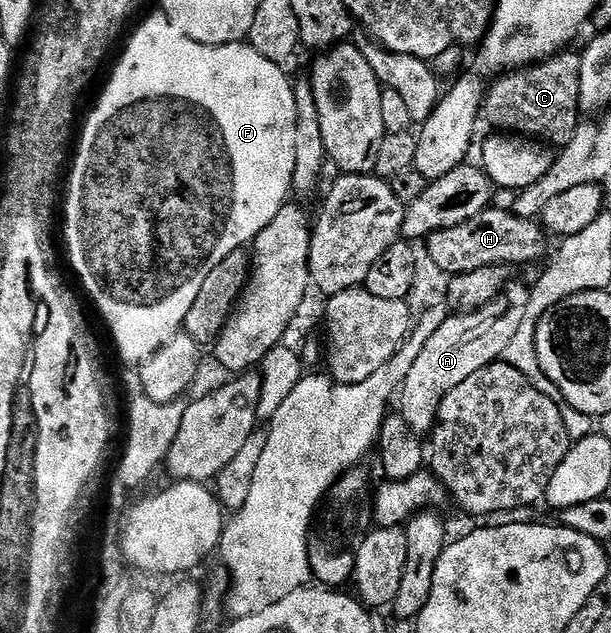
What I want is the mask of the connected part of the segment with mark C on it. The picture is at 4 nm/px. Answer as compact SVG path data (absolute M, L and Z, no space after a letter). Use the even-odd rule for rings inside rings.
M570 52L556 53L552 57L547 57L545 61L499 76L498 82L487 88L484 98L484 121L491 125L491 130L532 137L551 147L568 144L572 135L576 135L580 124L580 63L582 62L577 52Z

